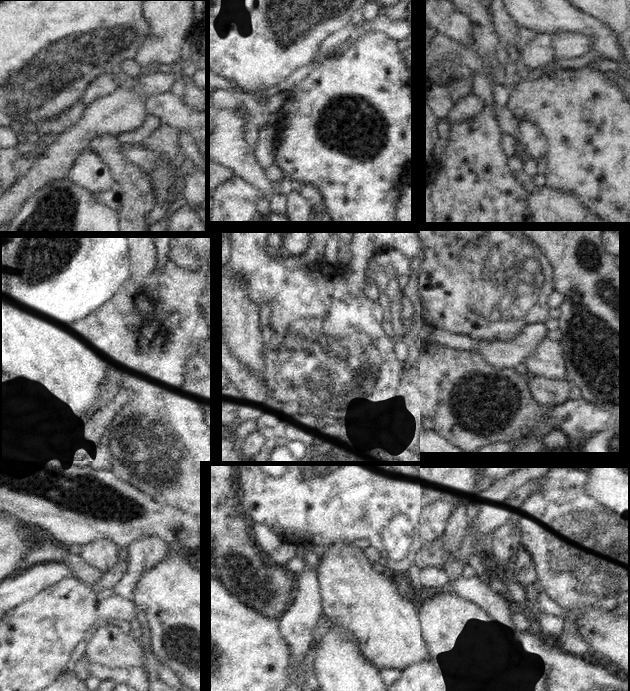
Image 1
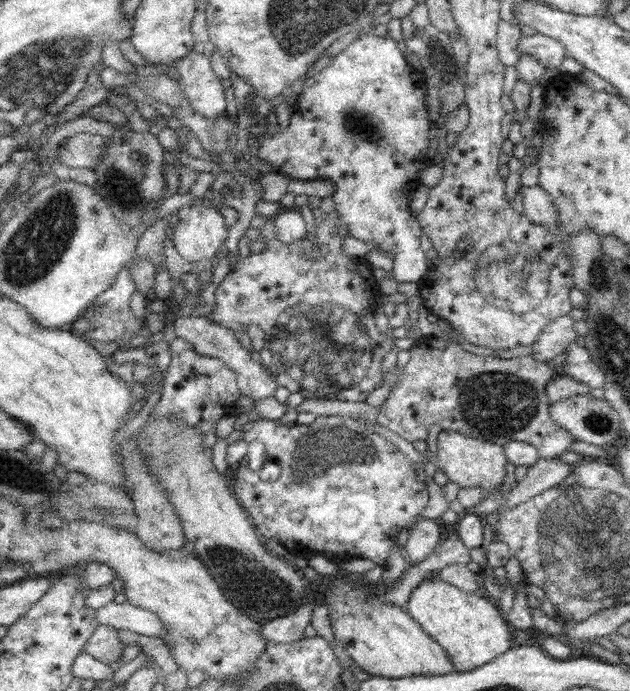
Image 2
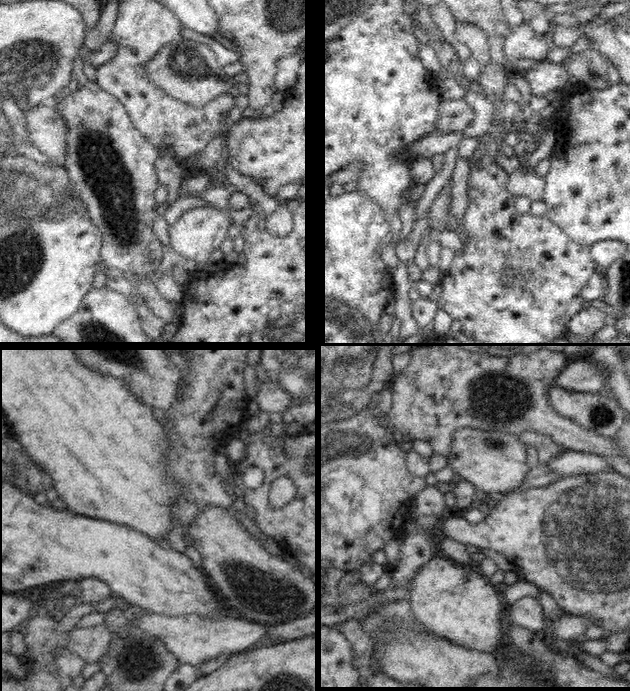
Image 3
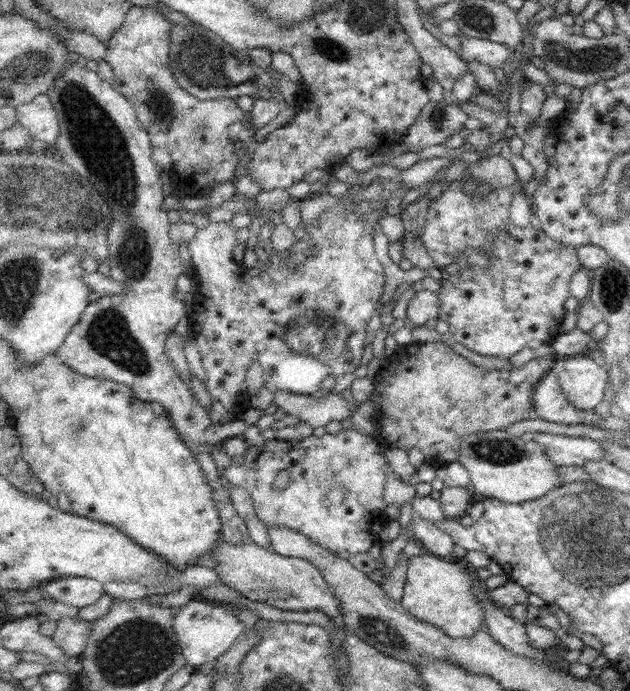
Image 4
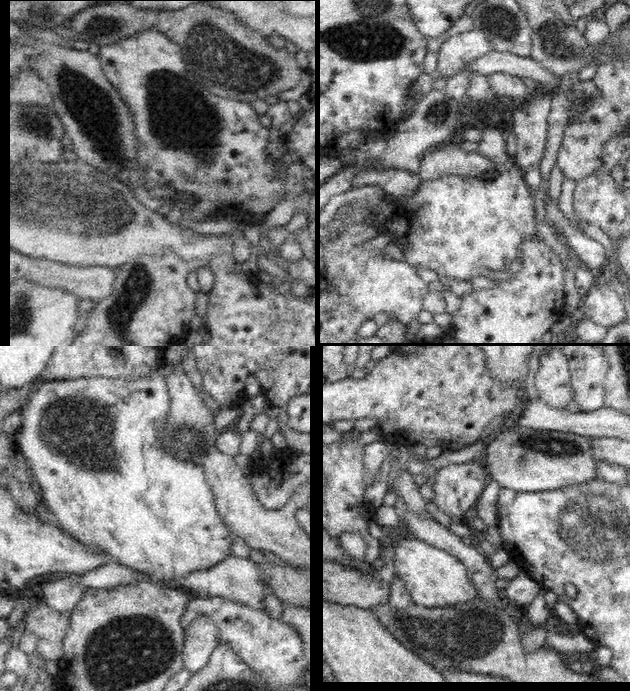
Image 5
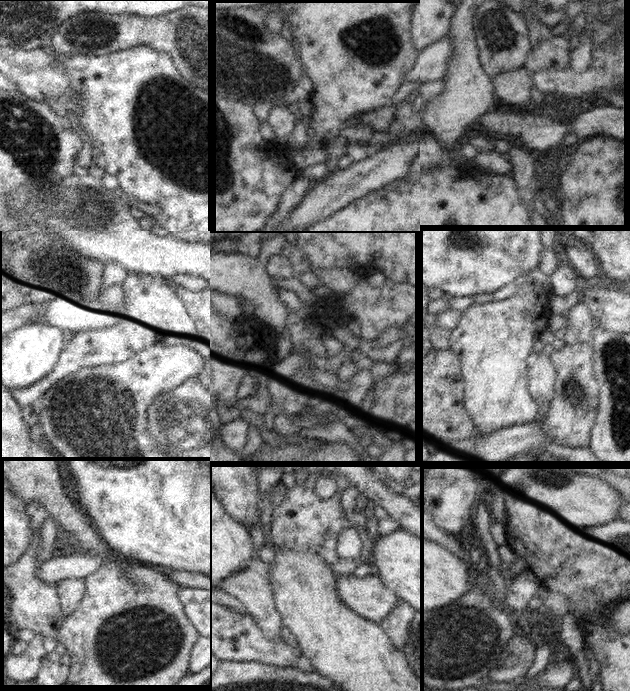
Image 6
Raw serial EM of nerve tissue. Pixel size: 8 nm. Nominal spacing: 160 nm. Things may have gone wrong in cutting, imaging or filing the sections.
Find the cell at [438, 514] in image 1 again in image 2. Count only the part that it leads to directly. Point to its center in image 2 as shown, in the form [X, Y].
[420, 539]

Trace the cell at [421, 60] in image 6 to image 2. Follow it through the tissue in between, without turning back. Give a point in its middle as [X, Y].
[550, 53]

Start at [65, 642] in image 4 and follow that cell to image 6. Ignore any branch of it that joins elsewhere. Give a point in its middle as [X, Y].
[35, 605]

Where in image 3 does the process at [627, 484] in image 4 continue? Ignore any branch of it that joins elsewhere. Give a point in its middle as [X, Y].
[568, 463]

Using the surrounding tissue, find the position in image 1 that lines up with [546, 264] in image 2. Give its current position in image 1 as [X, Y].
[532, 261]

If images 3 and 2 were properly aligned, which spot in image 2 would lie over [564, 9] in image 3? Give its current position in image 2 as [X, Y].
[554, 12]

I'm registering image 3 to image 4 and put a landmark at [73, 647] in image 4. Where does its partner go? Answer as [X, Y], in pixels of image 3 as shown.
[75, 651]

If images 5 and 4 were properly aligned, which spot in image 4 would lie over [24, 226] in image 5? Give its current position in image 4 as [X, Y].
[14, 226]

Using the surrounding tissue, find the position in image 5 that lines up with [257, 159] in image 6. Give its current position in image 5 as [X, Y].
[263, 152]

